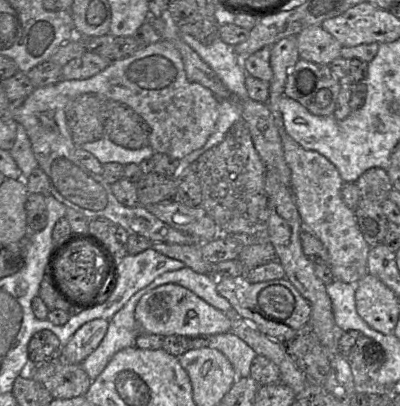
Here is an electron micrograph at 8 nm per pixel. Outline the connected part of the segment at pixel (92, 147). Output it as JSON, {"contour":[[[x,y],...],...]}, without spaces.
{"contour":[[[104,137],[94,142],[84,143],[78,148],[94,155],[101,164],[120,163],[123,166],[127,164],[139,165],[143,160],[151,159],[155,153],[150,146],[134,150],[126,149]]]}

